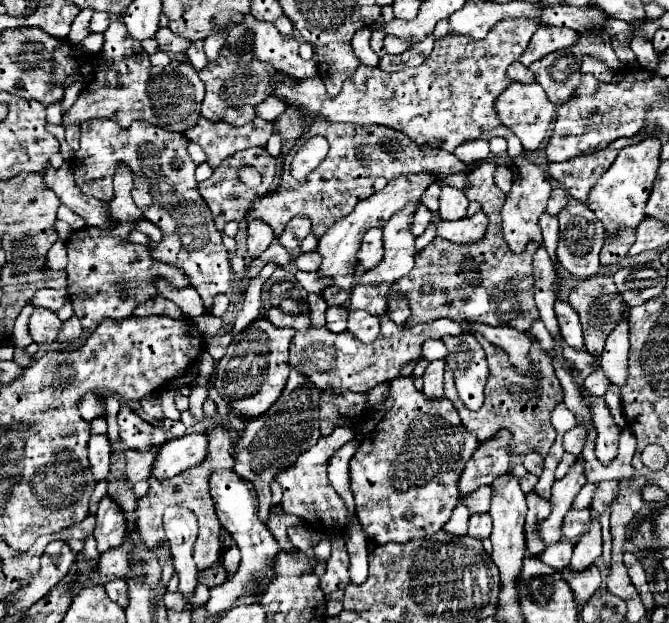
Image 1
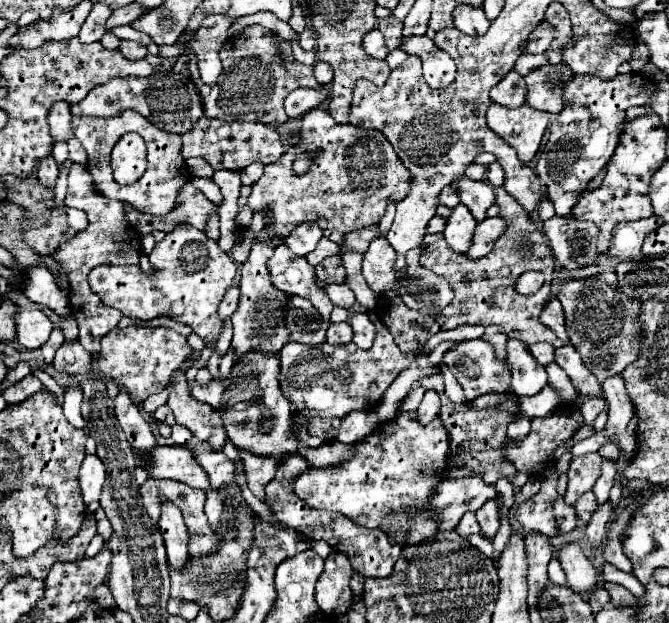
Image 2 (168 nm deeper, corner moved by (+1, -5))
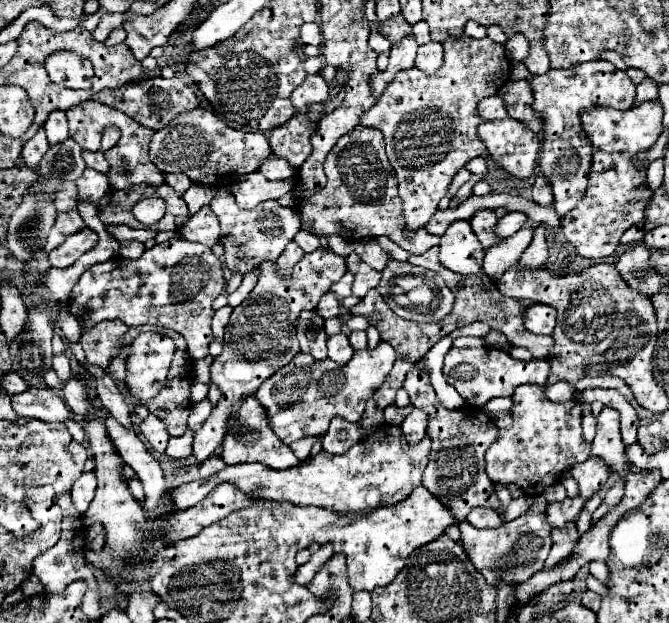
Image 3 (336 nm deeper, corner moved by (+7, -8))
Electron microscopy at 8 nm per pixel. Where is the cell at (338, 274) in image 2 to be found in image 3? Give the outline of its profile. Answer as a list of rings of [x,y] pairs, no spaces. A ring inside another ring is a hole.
[[[345,273],[337,283],[331,285],[331,293],[335,293],[337,299],[349,297],[351,295],[351,283],[353,283],[353,275],[351,273]]]

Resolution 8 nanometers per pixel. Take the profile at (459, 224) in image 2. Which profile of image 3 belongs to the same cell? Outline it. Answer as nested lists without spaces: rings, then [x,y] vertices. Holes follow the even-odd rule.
[[[453,221],[441,235],[439,247],[441,247],[439,261],[443,267],[461,275],[481,271],[485,249],[473,235],[469,221]]]

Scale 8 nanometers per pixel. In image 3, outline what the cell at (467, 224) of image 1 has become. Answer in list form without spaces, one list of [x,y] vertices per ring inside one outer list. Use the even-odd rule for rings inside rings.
[[[507,213],[497,221],[497,225],[493,227],[493,233],[497,237],[509,237],[515,231],[519,231],[525,225],[525,221],[527,221],[525,213]]]

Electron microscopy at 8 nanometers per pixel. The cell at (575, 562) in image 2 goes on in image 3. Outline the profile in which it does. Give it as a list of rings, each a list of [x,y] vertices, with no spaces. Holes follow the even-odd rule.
[[[573,523],[565,525],[563,529],[553,529],[553,547],[545,561],[545,569],[553,569],[563,561],[567,561],[573,549],[577,547],[577,543],[579,543],[579,533]]]

